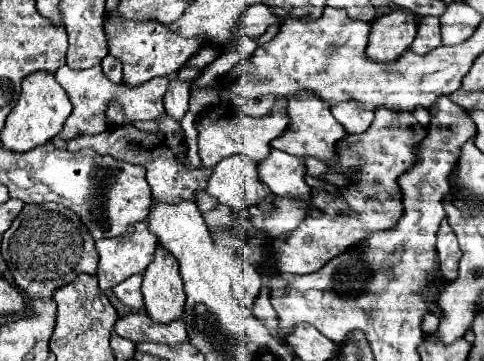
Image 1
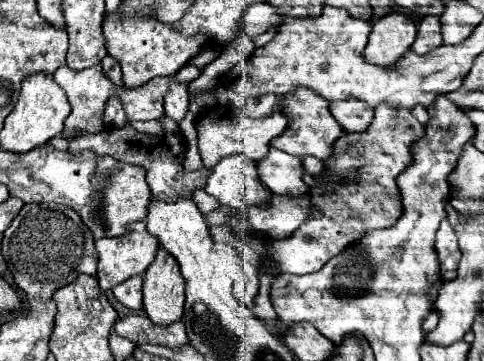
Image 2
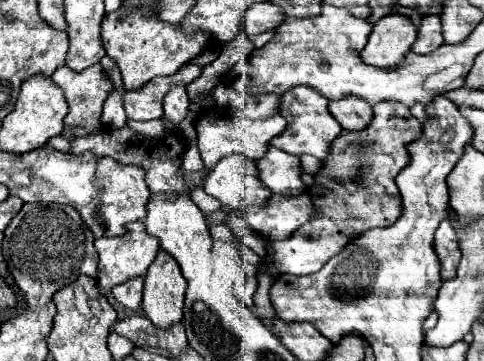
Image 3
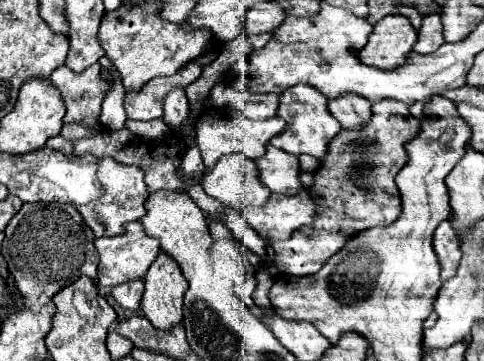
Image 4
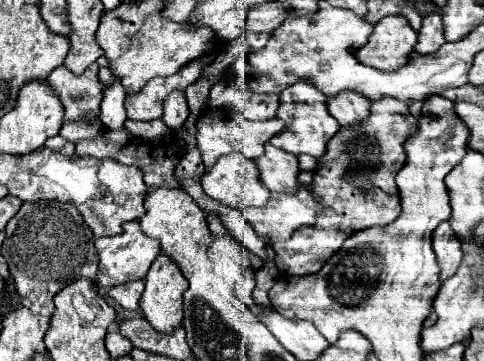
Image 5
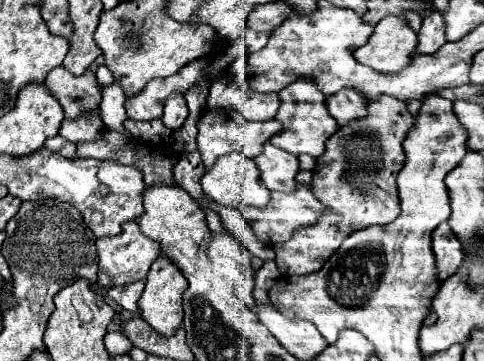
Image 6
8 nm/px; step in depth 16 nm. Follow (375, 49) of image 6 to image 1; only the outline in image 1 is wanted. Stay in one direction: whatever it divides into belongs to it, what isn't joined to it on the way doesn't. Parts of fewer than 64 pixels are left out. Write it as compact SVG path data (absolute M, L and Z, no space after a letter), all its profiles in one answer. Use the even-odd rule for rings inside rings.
M394 10L372 22L366 56L372 62L392 64L398 60L416 38L416 16L408 10Z

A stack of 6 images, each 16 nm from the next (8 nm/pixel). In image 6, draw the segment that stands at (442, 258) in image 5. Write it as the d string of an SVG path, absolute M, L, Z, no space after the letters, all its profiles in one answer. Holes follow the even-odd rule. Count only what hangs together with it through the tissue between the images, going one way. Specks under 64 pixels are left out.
M448 222L440 224L432 232L432 250L436 256L436 264L438 264L438 280L444 282L452 274L456 274L456 270L460 268L460 264L464 260L460 242L456 240L456 234L448 226Z

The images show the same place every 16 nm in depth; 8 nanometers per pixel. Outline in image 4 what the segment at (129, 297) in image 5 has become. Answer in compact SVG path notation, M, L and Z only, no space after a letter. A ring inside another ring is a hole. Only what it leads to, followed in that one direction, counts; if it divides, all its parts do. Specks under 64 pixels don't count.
M132 280L128 284L120 284L120 286L114 286L110 290L112 298L122 306L122 308L128 308L128 310L138 310L140 308L140 298L142 298L142 292L144 292L144 282L142 280Z

